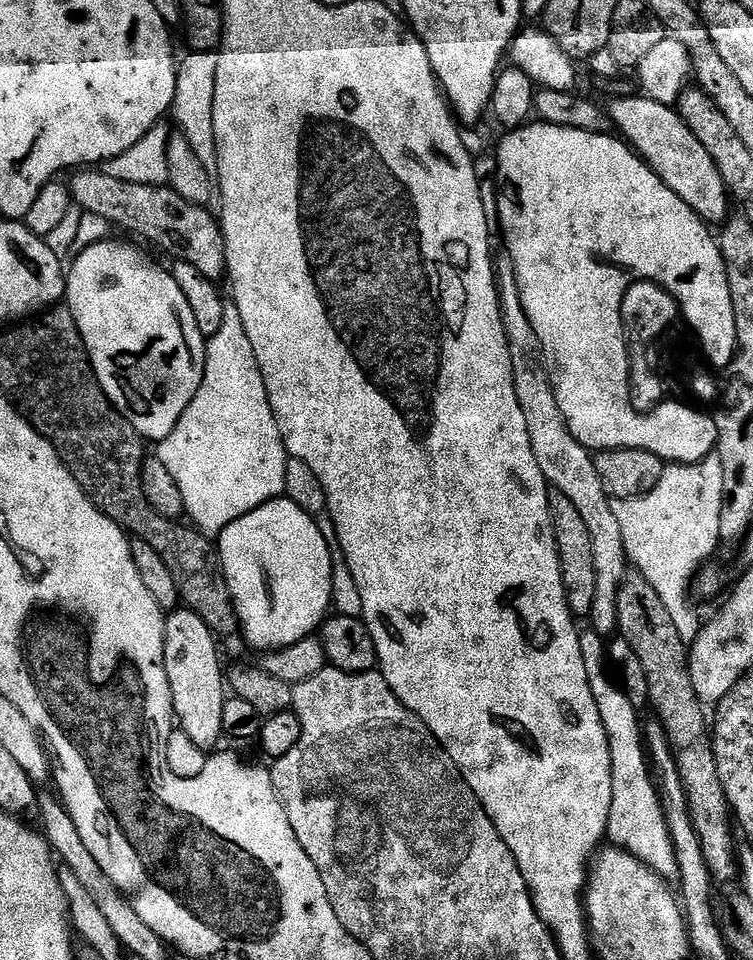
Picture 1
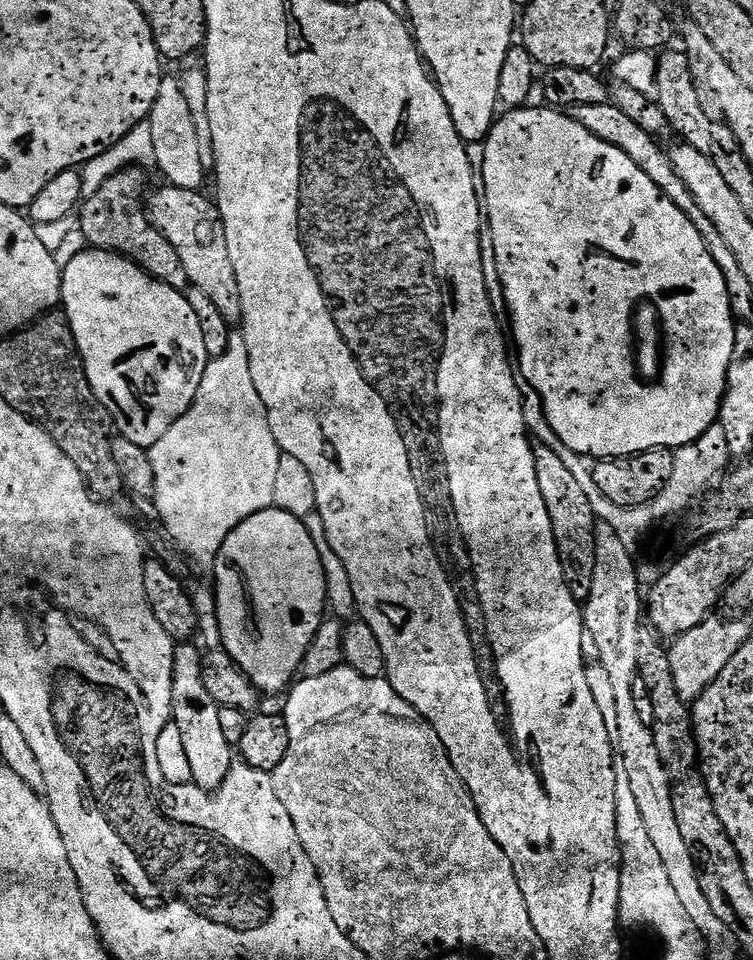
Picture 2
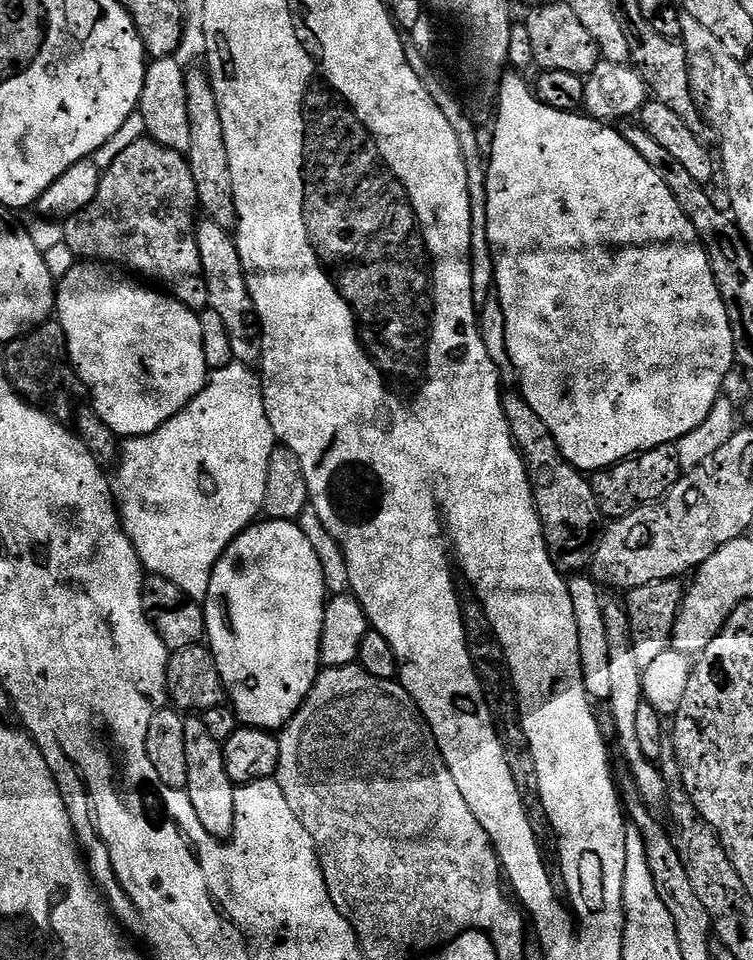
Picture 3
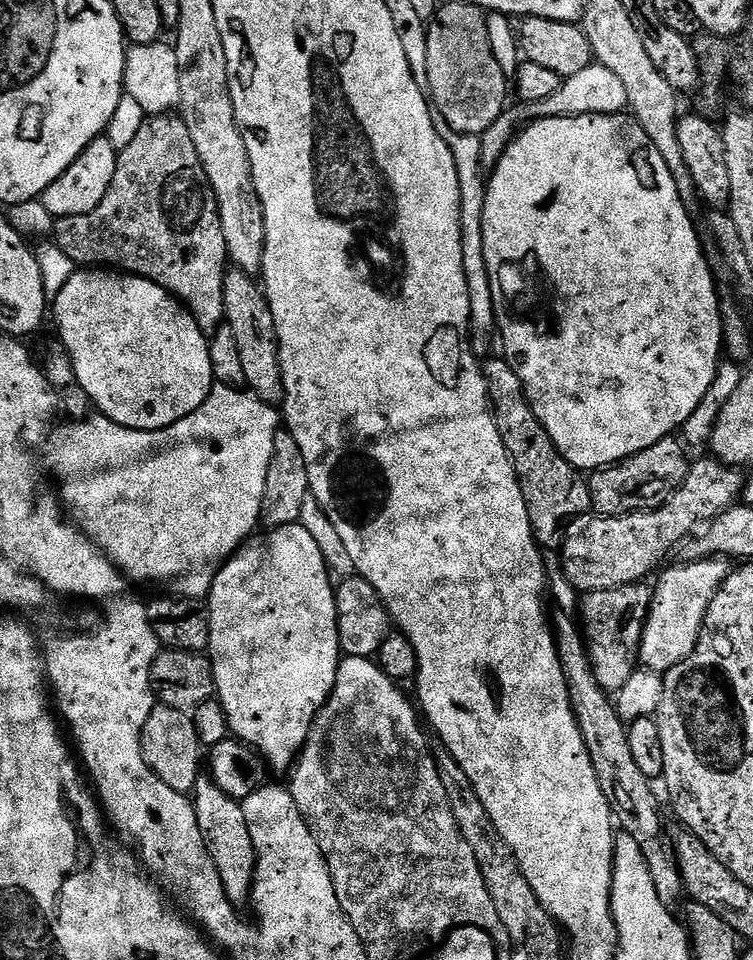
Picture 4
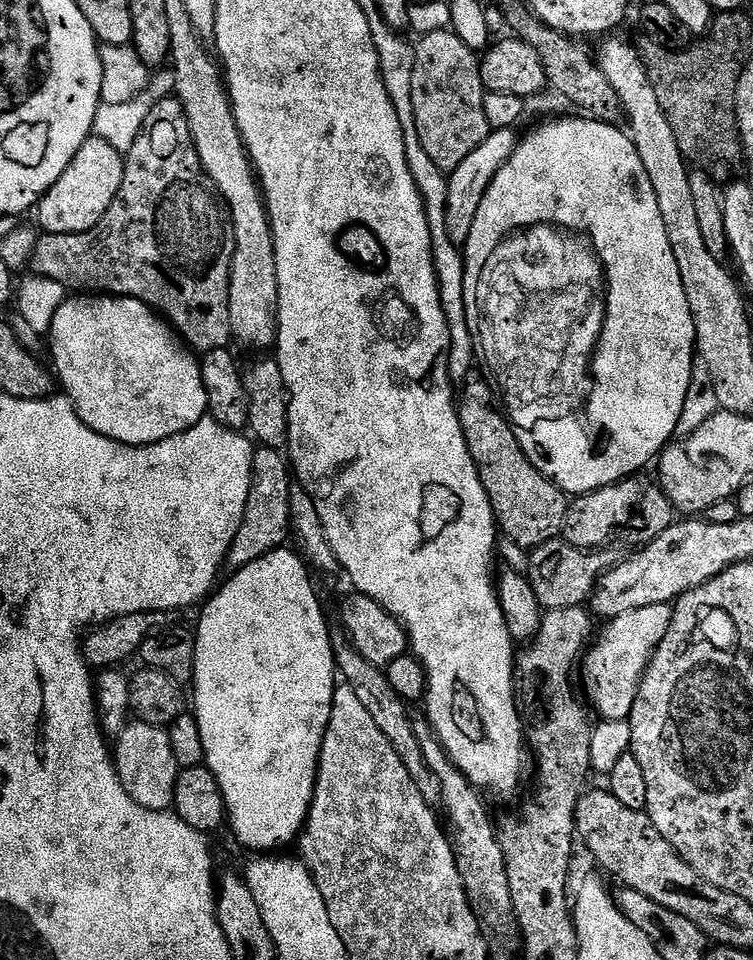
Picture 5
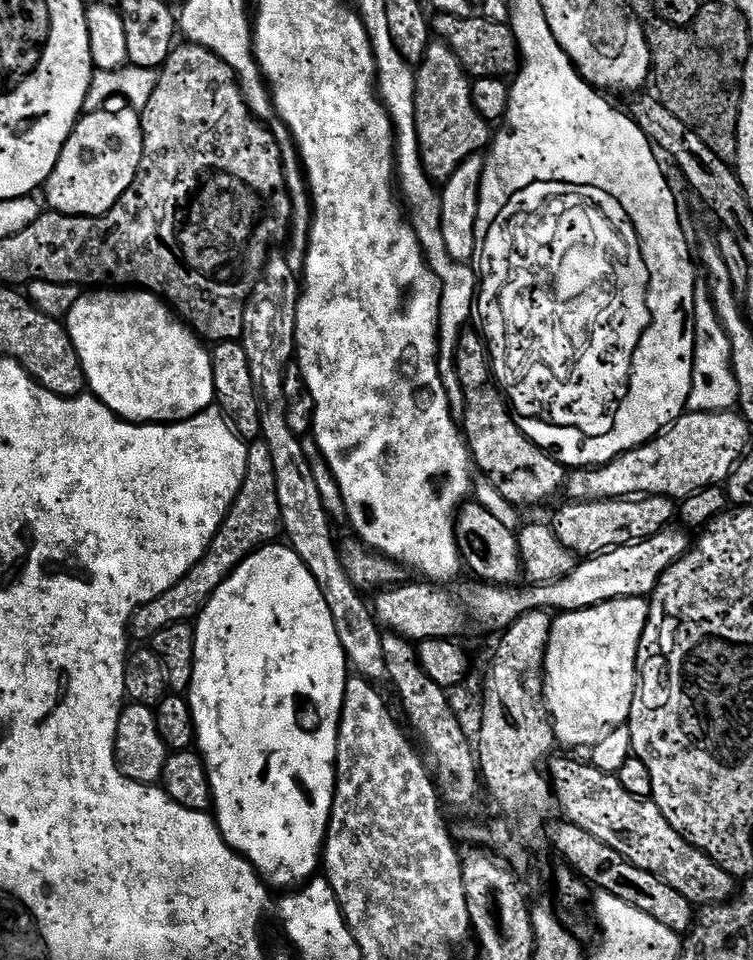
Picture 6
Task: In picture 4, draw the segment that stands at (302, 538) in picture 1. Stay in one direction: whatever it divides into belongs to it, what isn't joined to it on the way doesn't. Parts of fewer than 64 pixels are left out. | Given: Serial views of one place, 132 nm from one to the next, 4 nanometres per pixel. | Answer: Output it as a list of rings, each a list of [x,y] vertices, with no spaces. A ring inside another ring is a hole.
[[[301,523],[291,524],[285,528],[273,528],[263,533],[261,540],[252,538],[244,547],[229,558],[216,573],[212,589],[206,597],[206,615],[208,618],[208,646],[207,659],[211,663],[212,678],[215,684],[215,695],[224,710],[224,717],[228,720],[228,731],[233,737],[253,744],[264,755],[264,760],[272,768],[287,773],[295,765],[300,752],[304,748],[306,738],[310,734],[310,726],[314,718],[322,710],[322,706],[330,698],[334,690],[334,682],[338,674],[338,666],[342,659],[340,639],[338,638],[338,618],[336,617],[336,589],[333,577],[328,571],[328,564],[322,558],[322,550],[318,550],[318,542],[310,538],[310,534]]]

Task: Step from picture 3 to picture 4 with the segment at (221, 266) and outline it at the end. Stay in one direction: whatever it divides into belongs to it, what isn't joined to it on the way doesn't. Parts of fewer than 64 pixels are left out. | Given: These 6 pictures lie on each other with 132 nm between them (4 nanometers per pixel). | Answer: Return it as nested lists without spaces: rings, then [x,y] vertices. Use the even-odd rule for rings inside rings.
[[[232,270],[224,278],[224,318],[226,327],[238,342],[238,362],[242,362],[244,384],[263,404],[279,405],[284,398],[282,374],[280,373],[280,348],[276,344],[274,318],[259,283],[251,275]]]

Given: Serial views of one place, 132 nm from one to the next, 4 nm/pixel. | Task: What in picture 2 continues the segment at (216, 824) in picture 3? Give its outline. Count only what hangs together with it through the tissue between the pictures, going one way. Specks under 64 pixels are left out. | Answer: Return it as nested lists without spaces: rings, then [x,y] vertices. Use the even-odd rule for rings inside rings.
[[[192,642],[176,644],[174,682],[172,683],[172,720],[178,726],[178,730],[182,730],[184,748],[190,761],[192,784],[205,790],[212,790],[211,788],[220,790],[223,789],[224,779],[230,774],[234,763],[234,746],[226,742],[226,737],[222,735],[222,725],[218,719],[221,706],[216,704],[214,698],[210,696],[210,691],[206,690],[206,683],[203,682],[203,655],[201,649],[199,647],[196,649],[194,645],[195,643]]]

